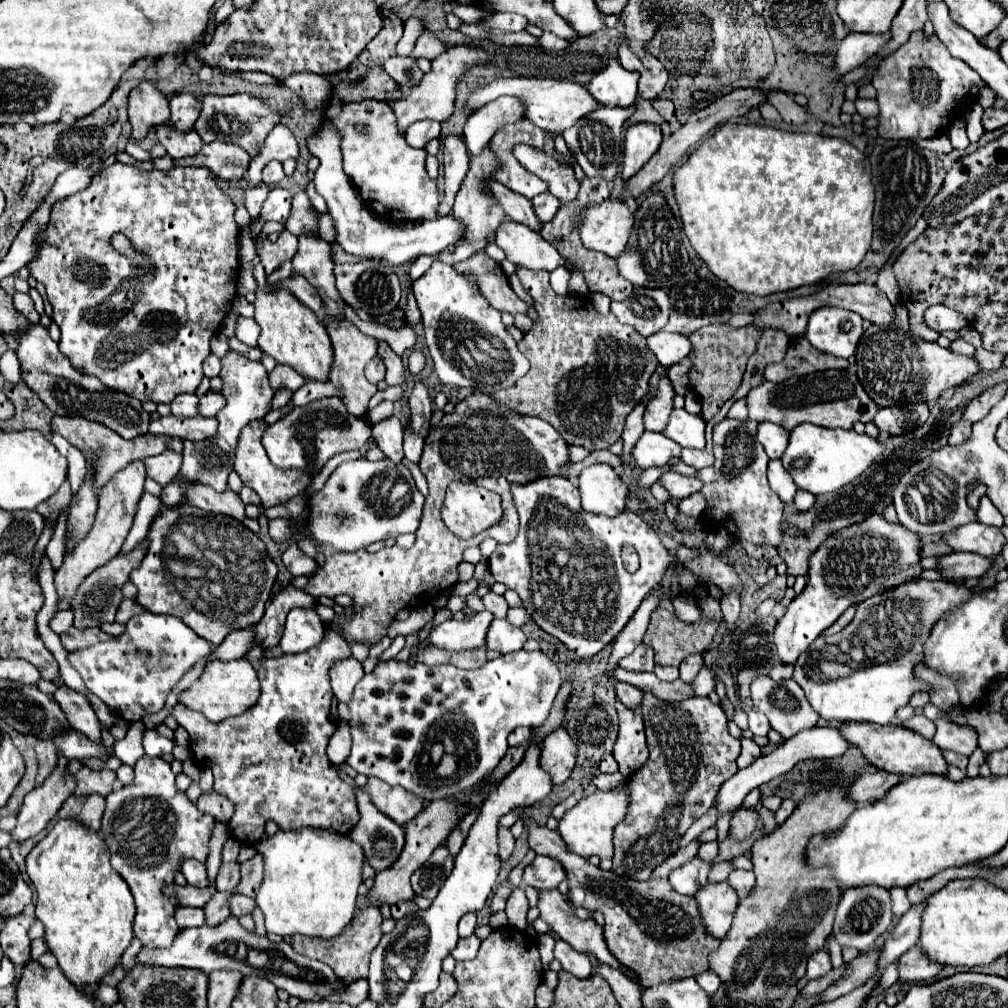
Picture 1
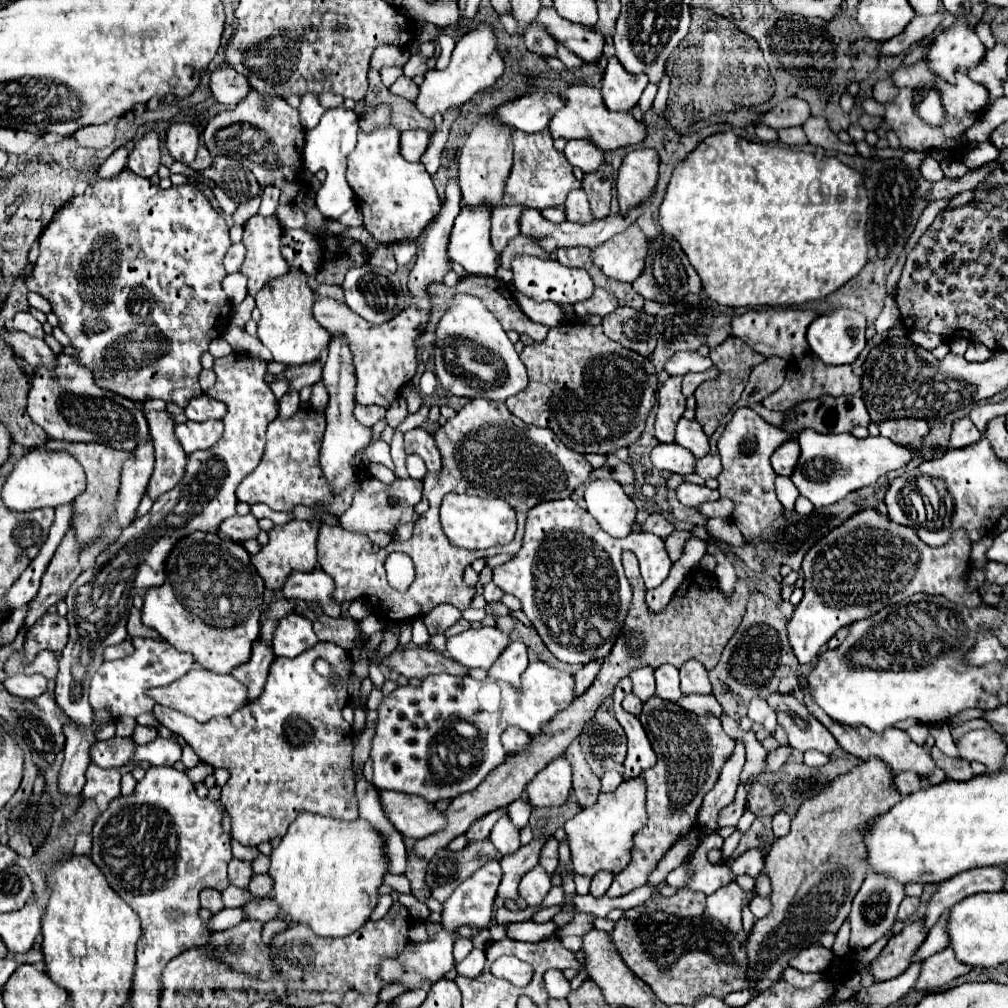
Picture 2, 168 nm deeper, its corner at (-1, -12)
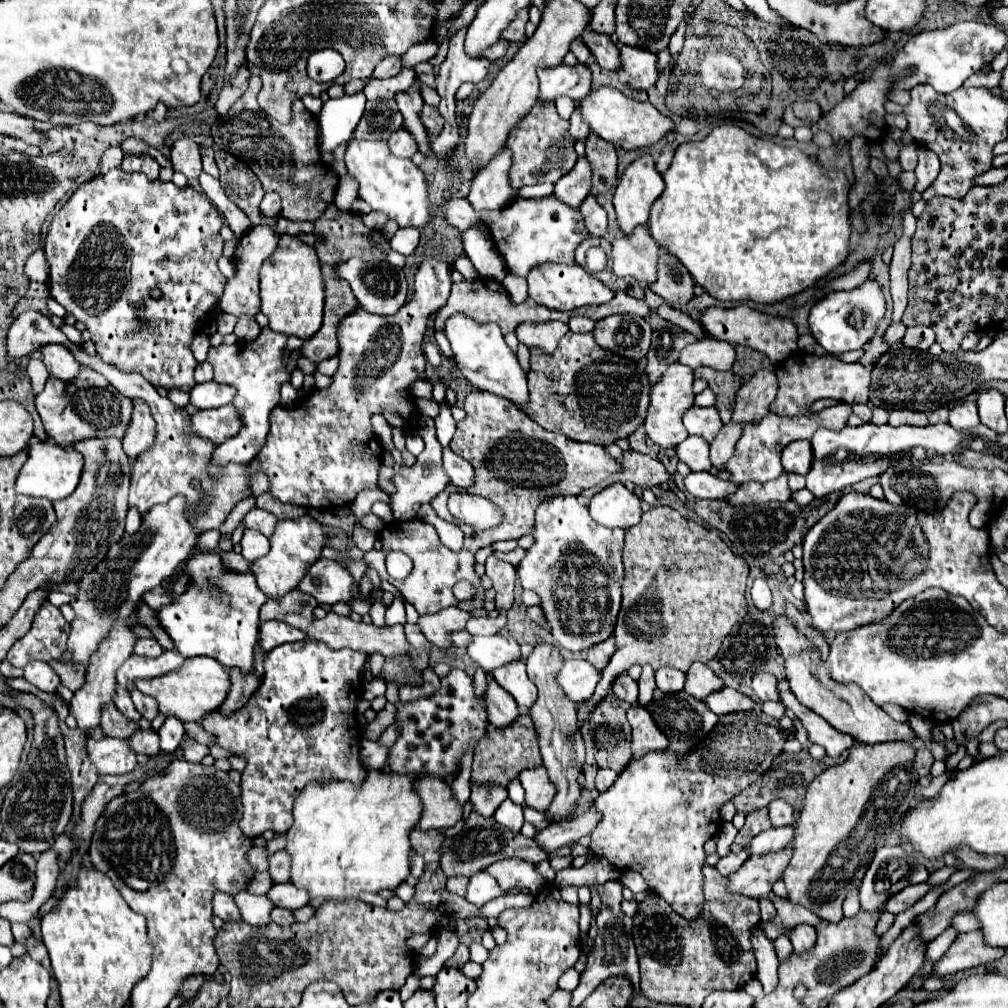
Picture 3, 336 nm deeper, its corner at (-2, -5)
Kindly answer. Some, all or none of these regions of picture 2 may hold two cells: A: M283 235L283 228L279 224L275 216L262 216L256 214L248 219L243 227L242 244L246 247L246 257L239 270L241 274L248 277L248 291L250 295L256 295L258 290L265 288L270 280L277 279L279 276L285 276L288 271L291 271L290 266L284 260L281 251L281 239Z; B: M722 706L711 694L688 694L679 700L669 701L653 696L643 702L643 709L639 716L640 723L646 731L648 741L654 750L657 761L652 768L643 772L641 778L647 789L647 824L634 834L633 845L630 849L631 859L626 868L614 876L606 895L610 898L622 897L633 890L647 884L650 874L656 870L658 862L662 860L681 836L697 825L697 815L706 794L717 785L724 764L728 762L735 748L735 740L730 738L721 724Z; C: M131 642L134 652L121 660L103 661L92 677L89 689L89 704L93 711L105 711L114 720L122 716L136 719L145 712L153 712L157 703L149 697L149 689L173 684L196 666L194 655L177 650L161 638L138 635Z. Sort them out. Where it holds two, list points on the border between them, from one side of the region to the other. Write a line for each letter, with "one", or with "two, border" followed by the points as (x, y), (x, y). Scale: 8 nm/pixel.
A: one
B: two, border (673, 702), (694, 714), (715, 716), (719, 719)
C: one

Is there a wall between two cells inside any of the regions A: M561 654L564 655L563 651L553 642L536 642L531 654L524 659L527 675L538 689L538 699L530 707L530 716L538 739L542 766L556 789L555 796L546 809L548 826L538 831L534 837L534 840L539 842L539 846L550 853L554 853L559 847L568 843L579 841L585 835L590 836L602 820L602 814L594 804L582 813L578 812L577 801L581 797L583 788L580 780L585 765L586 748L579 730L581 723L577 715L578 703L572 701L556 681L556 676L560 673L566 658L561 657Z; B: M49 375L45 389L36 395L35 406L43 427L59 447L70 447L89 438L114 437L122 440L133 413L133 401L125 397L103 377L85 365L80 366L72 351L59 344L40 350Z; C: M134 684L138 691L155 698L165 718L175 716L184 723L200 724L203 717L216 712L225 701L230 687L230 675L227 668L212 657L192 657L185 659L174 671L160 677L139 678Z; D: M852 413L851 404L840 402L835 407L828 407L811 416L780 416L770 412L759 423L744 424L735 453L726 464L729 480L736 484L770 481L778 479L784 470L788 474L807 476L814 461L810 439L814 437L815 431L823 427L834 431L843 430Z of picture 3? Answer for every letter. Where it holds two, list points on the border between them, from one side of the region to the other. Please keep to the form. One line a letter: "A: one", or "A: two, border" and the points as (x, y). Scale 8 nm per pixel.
A: two, border (577, 813), (559, 823), (548, 824)
B: two, border (81, 366), (78, 374), (71, 380), (51, 377)
C: one
D: two, border (809, 440), (797, 439), (780, 453), (783, 470)

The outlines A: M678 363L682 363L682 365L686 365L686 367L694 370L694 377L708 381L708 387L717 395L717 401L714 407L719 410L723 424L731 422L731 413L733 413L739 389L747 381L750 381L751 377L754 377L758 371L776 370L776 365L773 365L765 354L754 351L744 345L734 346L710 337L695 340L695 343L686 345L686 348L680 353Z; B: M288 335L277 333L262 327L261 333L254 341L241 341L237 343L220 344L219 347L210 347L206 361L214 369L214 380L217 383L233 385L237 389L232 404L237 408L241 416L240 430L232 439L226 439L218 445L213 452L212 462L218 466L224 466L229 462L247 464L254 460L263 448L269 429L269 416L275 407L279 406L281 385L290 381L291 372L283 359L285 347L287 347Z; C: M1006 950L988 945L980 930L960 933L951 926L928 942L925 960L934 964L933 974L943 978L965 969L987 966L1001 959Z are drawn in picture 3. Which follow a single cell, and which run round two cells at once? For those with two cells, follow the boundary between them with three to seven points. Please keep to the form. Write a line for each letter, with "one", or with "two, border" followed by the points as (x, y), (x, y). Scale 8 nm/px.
A: two, border (735, 346), (735, 360), (728, 370), (723, 372), (707, 366), (698, 366), (693, 369)
B: one
C: two, border (960, 933), (948, 949), (934, 964)

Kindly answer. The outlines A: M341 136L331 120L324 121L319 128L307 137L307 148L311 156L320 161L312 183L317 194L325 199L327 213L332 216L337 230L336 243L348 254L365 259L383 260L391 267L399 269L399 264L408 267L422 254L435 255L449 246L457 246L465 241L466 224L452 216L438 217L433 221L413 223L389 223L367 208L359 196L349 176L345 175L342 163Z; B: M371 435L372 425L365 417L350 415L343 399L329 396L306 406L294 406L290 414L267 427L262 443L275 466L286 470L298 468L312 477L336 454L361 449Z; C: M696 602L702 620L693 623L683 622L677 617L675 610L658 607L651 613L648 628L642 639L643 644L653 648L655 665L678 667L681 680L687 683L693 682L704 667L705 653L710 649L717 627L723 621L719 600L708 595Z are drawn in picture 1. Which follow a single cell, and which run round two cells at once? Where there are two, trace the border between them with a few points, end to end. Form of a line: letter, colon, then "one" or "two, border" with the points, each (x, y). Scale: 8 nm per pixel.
A: one
B: one
C: two, border (704, 654), (702, 652), (690, 653), (678, 666)

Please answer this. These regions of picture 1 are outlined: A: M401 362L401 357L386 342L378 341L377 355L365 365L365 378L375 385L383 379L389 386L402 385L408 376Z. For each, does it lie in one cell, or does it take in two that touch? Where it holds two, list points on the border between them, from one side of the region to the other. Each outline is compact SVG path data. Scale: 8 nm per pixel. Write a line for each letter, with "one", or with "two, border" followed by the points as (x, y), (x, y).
A: two, border (377, 355), (382, 359), (385, 366), (384, 378)

